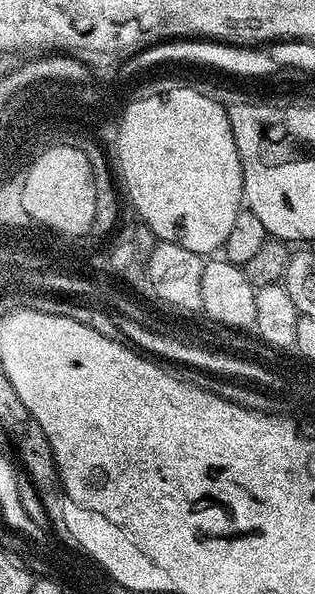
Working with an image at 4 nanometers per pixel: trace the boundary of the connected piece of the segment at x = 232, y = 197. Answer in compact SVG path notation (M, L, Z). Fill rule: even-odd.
M171 87L168 91L163 91L160 95L143 95L133 98L133 106L131 107L131 111L125 112L125 118L123 119L123 135L121 137L117 137L117 157L119 158L117 164L117 175L118 178L121 180L121 187L122 190L125 192L127 190L127 195L131 198L131 203L135 206L135 211L140 220L142 222L147 223L149 229L156 234L156 237L159 241L164 243L176 243L177 245L181 245L181 249L189 249L193 253L197 253L198 255L207 257L210 256L212 253L218 252L220 248L222 248L223 242L225 241L225 237L229 237L229 229L233 229L233 220L236 219L237 213L241 210L244 206L245 200L243 198L243 170L241 169L241 161L239 160L239 154L237 153L237 145L233 141L233 129L229 125L229 117L227 116L227 107L224 104L219 104L217 100L210 99L207 95L202 95L199 91L194 91L191 87Z

